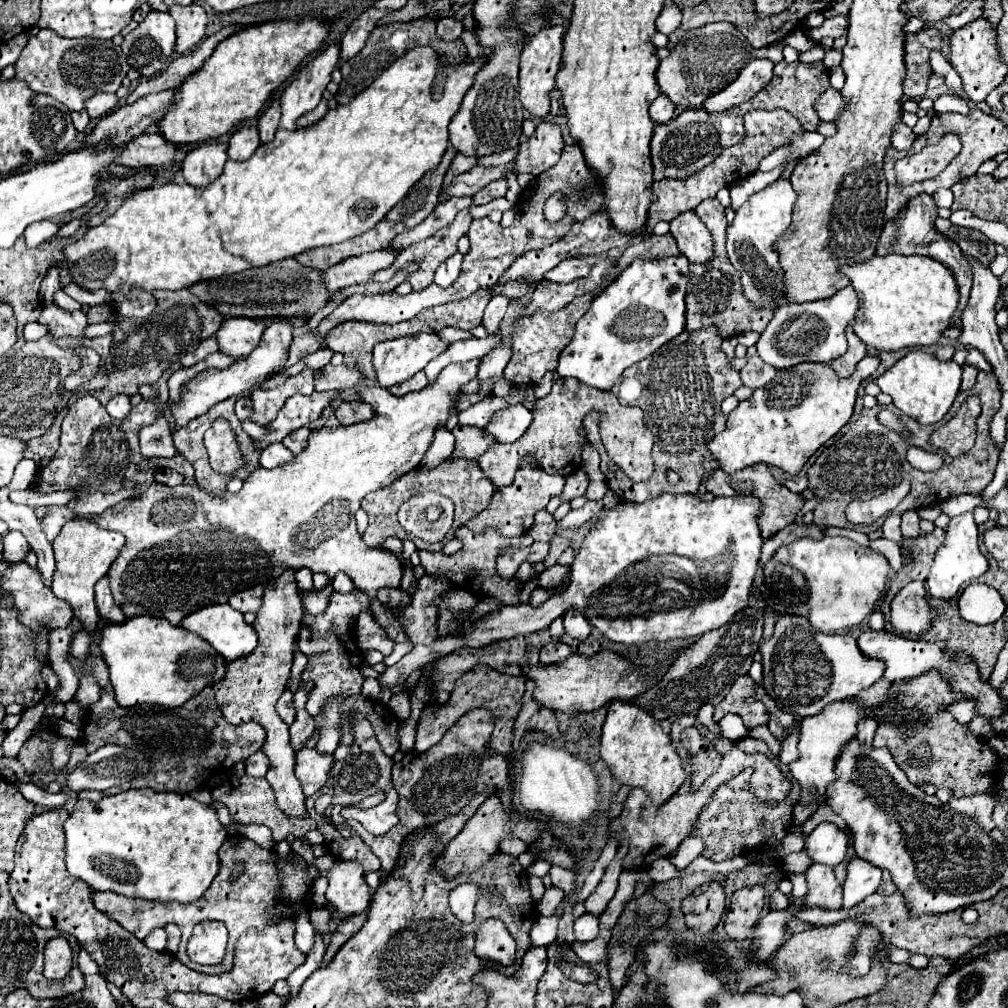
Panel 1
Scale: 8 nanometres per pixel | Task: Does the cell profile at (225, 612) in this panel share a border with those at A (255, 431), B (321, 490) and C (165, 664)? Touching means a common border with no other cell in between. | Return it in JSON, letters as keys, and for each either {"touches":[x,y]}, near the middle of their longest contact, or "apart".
{"A":"apart","B":{"touches":[202,608]},"C":{"touches":[205,641]}}

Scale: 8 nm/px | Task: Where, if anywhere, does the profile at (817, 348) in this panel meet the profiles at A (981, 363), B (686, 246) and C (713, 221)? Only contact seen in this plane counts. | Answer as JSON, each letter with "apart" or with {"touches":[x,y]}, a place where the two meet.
{"A":"apart","B":"apart","C":{"touches":[769,322]}}

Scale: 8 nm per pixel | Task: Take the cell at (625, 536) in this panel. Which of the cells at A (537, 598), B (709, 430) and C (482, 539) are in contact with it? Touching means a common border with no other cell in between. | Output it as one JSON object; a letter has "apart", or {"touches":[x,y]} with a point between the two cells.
{"A":{"touches":[542,603]},"B":{"touches":[665,492]},"C":{"touches":[512,605]}}

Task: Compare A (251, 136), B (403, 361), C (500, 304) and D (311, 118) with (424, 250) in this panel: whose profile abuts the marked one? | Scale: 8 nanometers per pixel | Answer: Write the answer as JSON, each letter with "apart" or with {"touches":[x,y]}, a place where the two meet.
{"A":"apart","B":"apart","C":"apart","D":"apart"}

